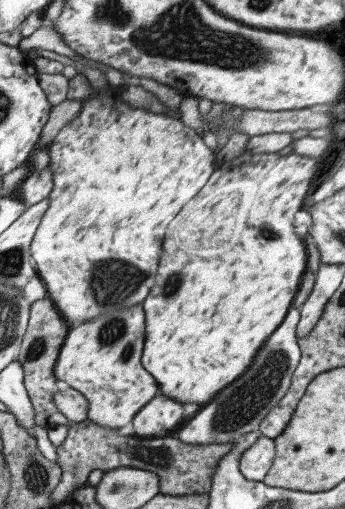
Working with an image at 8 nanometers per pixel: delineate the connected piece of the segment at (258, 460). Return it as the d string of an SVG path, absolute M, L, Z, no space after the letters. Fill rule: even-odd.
M262 435L241 454L239 469L246 480L264 481L275 456L275 442Z

